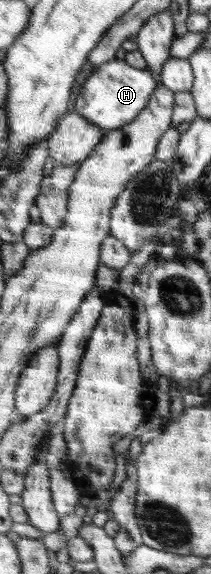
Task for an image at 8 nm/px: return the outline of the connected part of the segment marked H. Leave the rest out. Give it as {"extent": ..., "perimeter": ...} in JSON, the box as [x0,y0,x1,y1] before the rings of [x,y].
{"extent":[72,59,158,133],"perimeter":[[[122,59],[113,61],[96,68],[91,76],[86,78],[72,112],[86,118],[88,122],[102,128],[105,133],[130,124],[147,107],[151,95],[158,89],[156,78],[148,69],[134,67]]]}

